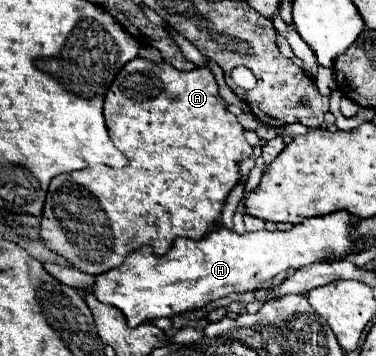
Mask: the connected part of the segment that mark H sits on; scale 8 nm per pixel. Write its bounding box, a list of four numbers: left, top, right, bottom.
[84,212,352,326]

